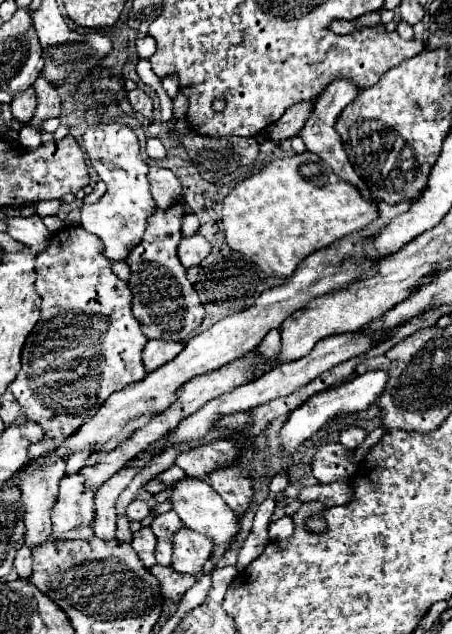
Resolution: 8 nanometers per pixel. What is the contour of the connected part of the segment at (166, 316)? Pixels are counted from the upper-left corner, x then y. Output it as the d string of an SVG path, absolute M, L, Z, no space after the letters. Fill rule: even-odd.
M170 205L170 209L156 207L150 215L142 241L126 257L130 267L128 285L132 291L132 315L140 321L142 333L148 339L186 341L204 319L204 305L176 255L182 239L182 217L182 205Z

